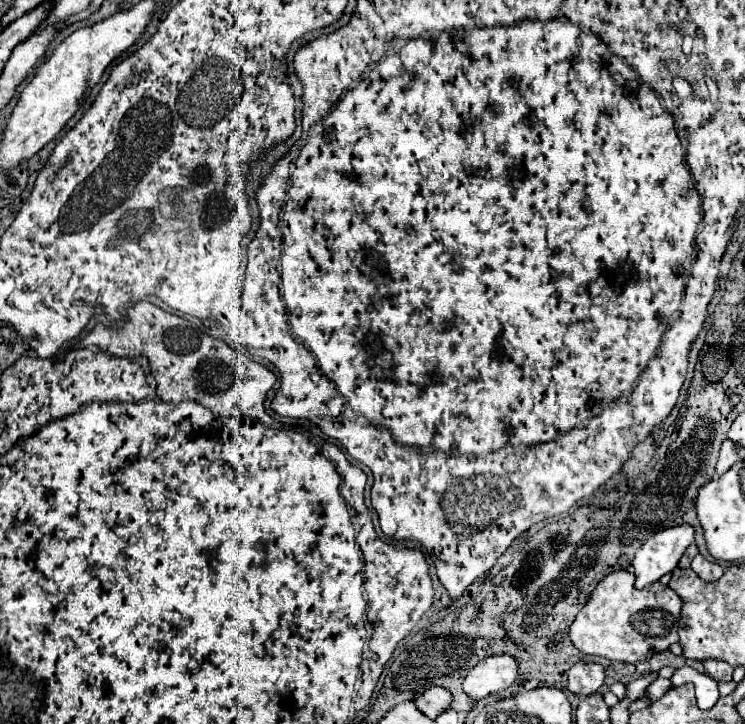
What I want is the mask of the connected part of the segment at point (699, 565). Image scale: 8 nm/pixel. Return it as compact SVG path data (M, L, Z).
M696 555L694 559L692 559L692 571L702 579L702 581L718 581L720 577L722 577L722 573L724 573L724 569L720 567L720 565L716 565L716 563L710 563L710 561L706 561L702 555Z

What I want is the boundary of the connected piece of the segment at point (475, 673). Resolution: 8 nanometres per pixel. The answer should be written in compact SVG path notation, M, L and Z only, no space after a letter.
M490 655L482 659L464 679L464 691L474 701L494 691L502 691L514 685L518 677L518 665L510 655Z

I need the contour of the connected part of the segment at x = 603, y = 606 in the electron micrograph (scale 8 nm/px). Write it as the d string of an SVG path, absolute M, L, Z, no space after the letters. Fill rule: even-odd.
M614 571L596 585L588 603L570 625L572 645L582 653L600 655L610 661L644 661L678 643L680 609L682 601L670 587L656 581L638 591L634 589L634 573Z

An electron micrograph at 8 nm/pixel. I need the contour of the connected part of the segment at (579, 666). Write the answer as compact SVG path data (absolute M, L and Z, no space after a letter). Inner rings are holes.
M576 663L568 671L568 691L574 695L596 693L604 683L604 667L598 663Z

